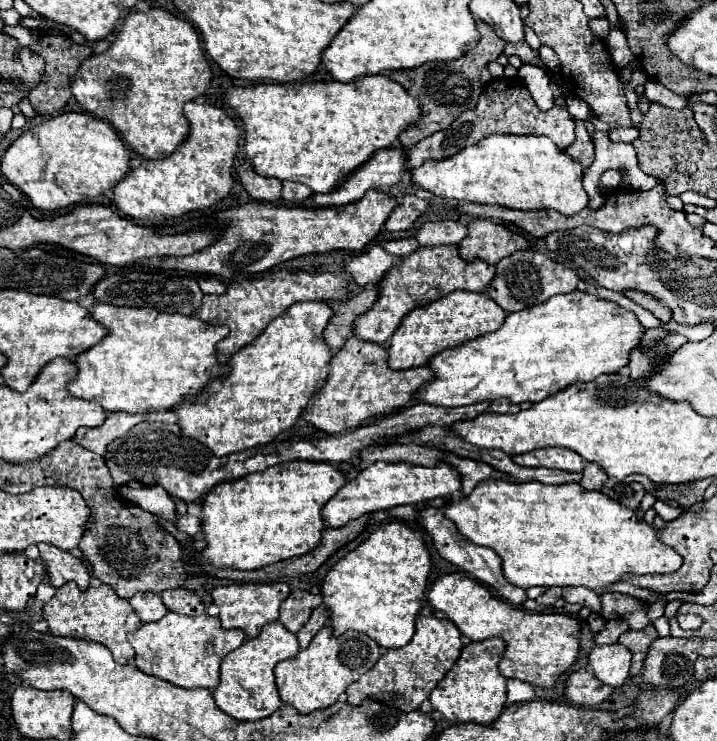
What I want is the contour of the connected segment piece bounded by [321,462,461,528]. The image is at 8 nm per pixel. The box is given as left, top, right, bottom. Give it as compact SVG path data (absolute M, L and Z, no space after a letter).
M375 462L369 468L361 470L353 480L349 480L325 506L323 506L323 522L331 528L341 528L349 520L355 520L367 512L389 510L399 504L421 506L425 500L443 496L449 498L461 488L459 474L447 462L439 462L435 468L411 466L405 462Z

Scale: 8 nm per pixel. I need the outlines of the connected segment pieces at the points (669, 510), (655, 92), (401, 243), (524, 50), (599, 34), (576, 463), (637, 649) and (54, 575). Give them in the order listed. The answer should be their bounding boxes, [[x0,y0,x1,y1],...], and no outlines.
[[653,500,683,522],[645,80,687,110],[379,238,419,256],[503,40,543,66],[591,18,609,40],[513,447,585,472],[619,626,657,674],[39,544,89,590]]

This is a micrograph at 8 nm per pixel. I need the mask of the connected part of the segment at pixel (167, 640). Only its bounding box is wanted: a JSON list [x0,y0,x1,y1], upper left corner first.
[127,612,245,688]

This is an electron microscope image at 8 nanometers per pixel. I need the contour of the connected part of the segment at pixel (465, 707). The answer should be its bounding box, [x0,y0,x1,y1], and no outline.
[429,638,507,724]

